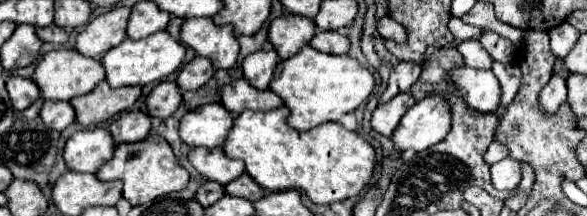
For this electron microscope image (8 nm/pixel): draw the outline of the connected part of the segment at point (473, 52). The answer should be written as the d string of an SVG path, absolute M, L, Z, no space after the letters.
M476 39L462 41L462 43L458 45L458 51L462 53L466 65L472 67L472 69L490 69L490 67L492 67L492 58L482 47L480 41L476 41Z

